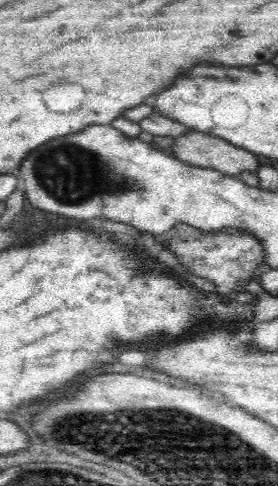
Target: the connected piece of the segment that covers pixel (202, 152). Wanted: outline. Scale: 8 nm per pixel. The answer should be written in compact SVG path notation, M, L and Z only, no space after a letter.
M199 131L174 138L169 152L183 163L212 168L231 177L256 174L261 166L253 152L234 146L226 139Z

